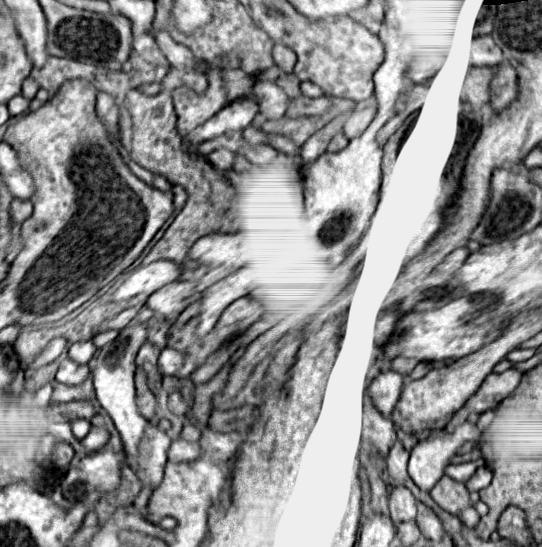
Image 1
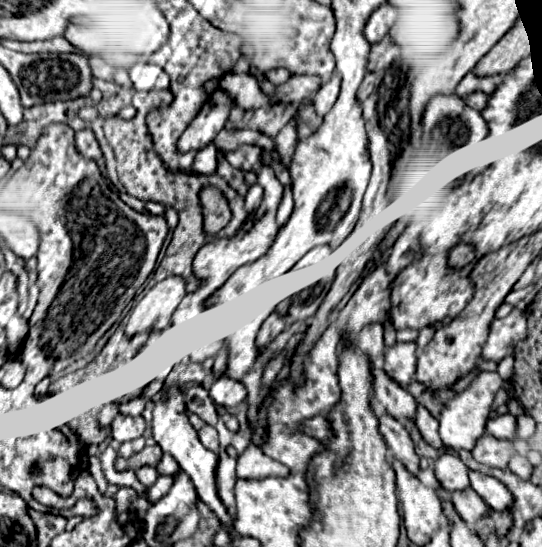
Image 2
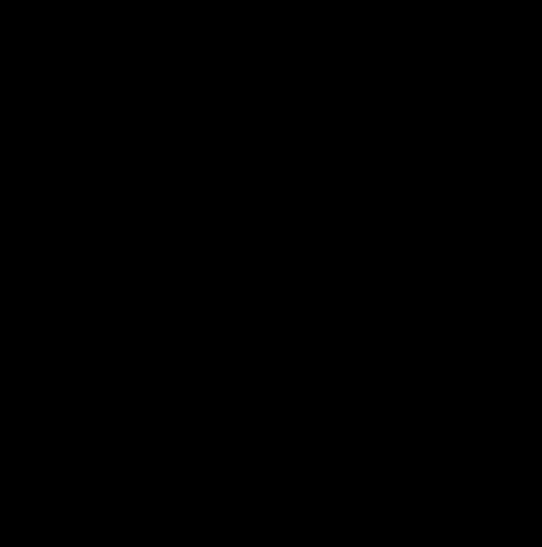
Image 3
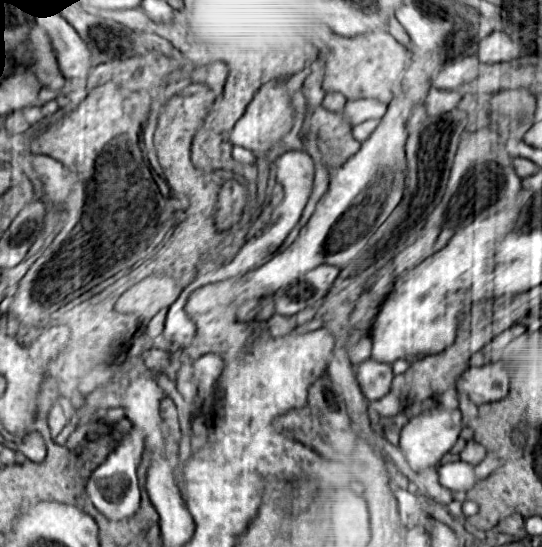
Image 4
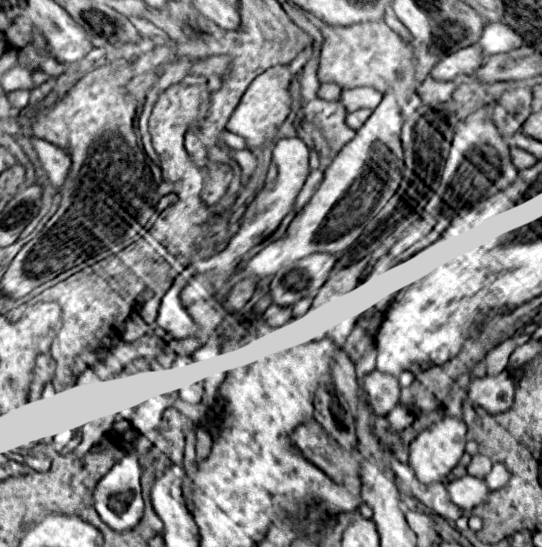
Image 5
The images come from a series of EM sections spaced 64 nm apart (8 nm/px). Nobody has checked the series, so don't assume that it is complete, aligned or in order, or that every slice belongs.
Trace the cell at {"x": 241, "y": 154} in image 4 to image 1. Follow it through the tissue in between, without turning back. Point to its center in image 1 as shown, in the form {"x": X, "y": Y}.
{"x": 221, "y": 160}

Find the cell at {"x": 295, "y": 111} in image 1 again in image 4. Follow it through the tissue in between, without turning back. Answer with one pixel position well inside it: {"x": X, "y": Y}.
{"x": 356, "y": 112}

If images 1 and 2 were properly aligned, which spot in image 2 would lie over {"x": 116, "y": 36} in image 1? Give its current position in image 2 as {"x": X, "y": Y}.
{"x": 77, "y": 70}

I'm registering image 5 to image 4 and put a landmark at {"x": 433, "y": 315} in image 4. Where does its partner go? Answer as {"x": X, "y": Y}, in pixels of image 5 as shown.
{"x": 437, "y": 324}

